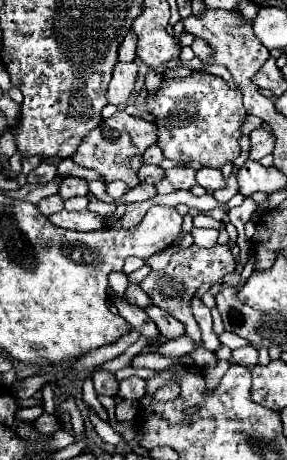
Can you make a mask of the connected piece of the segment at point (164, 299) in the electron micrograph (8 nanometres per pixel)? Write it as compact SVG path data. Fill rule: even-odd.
M191 244L189 248L183 248L183 250L175 252L171 256L169 266L163 272L151 270L151 274L139 286L141 286L143 292L149 294L151 302L155 306L159 306L167 314L171 314L173 318L183 322L185 324L185 336L189 336L195 342L195 348L201 348L203 346L201 330L199 330L199 324L193 318L193 312L191 312L193 294L197 292L197 288L201 284L221 284L221 280L227 274L231 274L233 270L235 270L235 256L231 254L229 244L215 244L211 248L199 248L199 246Z

